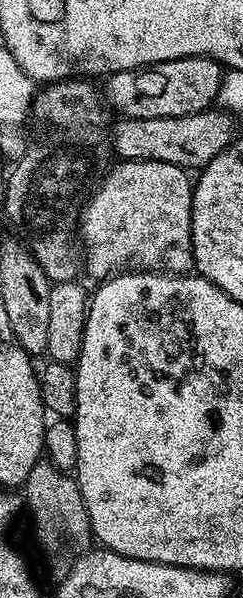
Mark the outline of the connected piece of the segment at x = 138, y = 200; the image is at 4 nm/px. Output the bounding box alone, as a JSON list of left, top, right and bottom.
[79,162,194,280]

